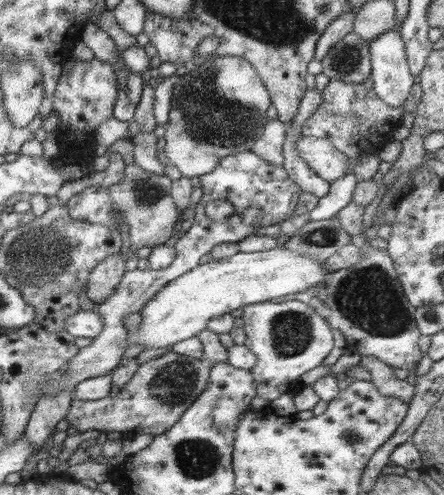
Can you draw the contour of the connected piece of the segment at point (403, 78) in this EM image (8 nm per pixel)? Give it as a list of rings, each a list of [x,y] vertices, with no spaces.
[[[395,27],[373,38],[368,46],[371,65],[370,78],[374,81],[370,90],[385,106],[390,106],[396,111],[398,108],[402,108],[402,104],[408,98],[411,86],[414,84],[412,74],[408,71],[402,37]]]

